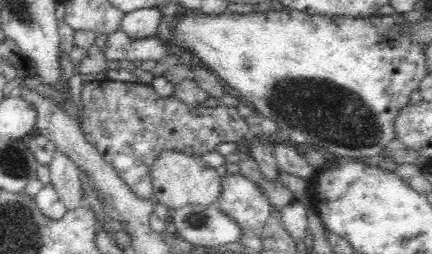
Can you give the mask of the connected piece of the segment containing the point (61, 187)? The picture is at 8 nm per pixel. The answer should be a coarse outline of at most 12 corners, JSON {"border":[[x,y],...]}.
{"border":[[58,150],[51,183],[68,211],[83,205],[78,168]]}

